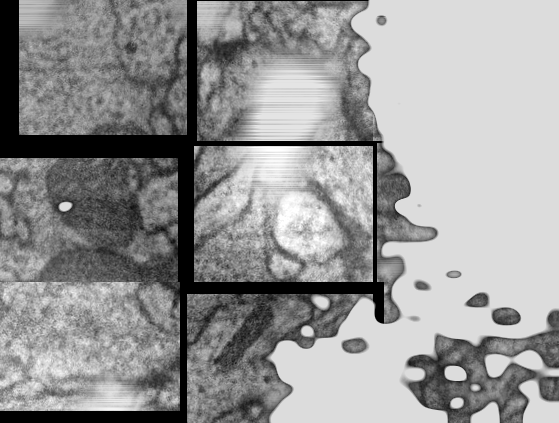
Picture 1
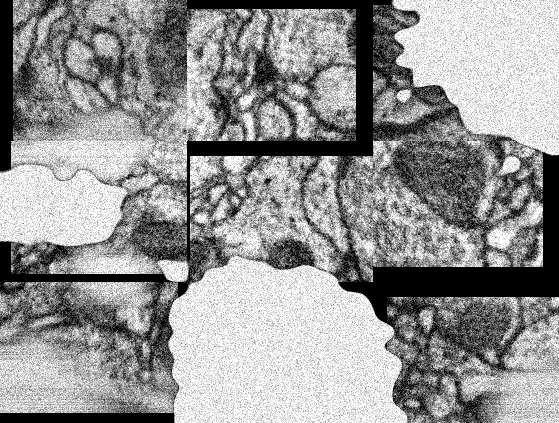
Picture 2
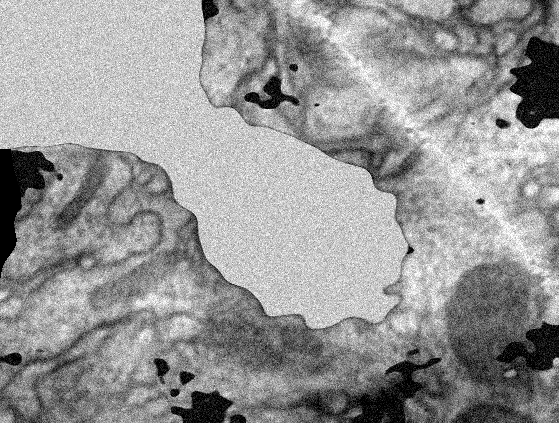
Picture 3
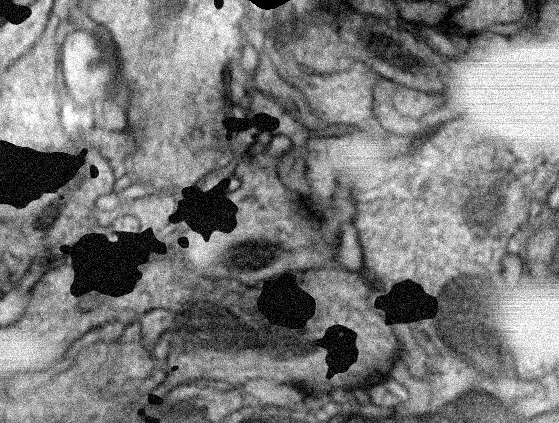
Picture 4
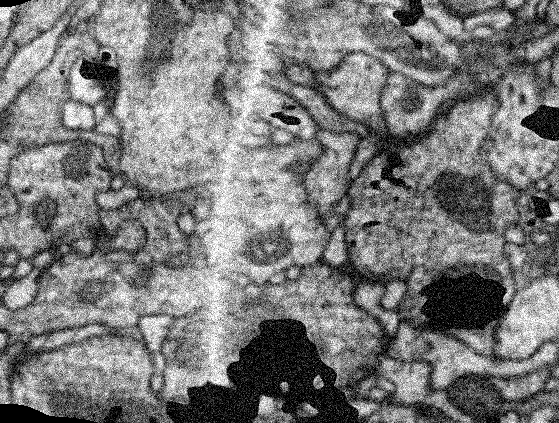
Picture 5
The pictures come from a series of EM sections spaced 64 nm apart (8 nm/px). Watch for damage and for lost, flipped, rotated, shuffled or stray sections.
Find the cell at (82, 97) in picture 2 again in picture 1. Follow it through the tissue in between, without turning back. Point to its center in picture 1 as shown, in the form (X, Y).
(284, 268)

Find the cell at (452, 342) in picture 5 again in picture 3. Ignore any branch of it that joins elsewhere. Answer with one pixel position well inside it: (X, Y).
(446, 404)

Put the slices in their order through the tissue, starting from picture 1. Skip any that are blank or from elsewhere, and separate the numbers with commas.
1, 3, 4, 5, 2

